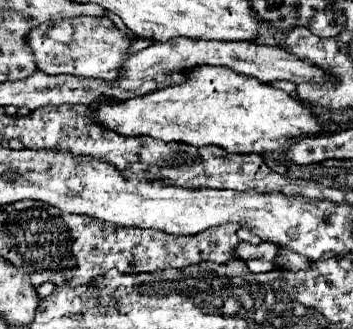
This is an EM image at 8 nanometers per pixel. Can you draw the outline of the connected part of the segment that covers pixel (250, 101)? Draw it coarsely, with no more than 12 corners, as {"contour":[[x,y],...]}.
{"contour":[[202,65],[94,107],[122,135],[284,153],[322,133],[286,91]]}

